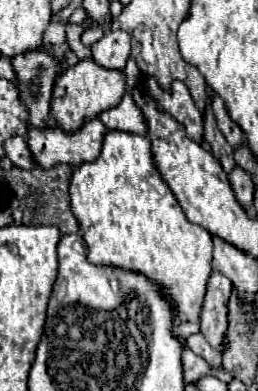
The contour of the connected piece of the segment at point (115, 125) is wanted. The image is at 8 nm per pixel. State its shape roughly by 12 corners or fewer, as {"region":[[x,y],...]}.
{"region":[[128,90],[98,120],[108,130],[148,136],[146,116]]}

